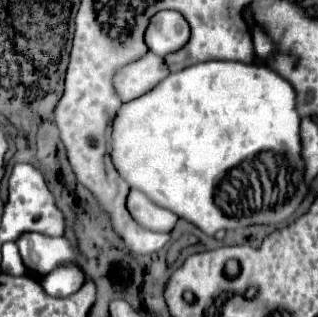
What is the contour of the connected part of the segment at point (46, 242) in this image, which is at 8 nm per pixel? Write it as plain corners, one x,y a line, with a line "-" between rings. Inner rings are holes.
22,233
16,239
22,261
28,271
46,275
58,263
74,263
74,249
64,237
50,237
42,233

